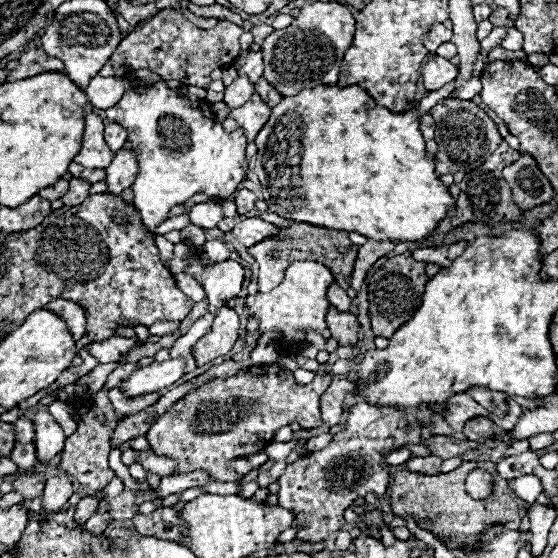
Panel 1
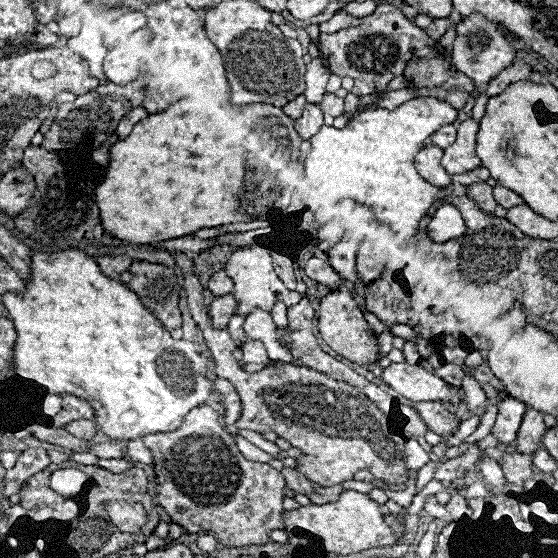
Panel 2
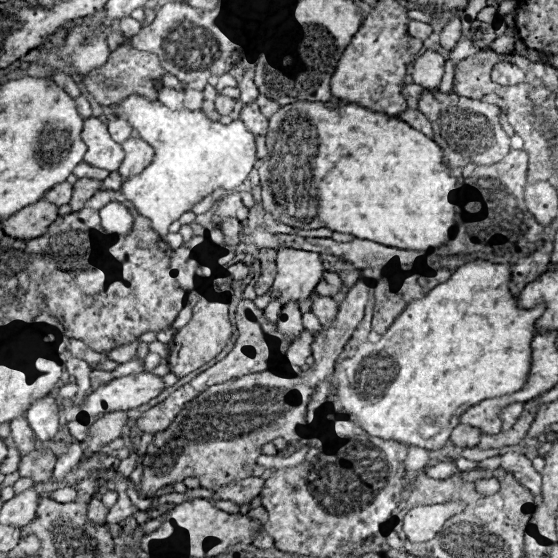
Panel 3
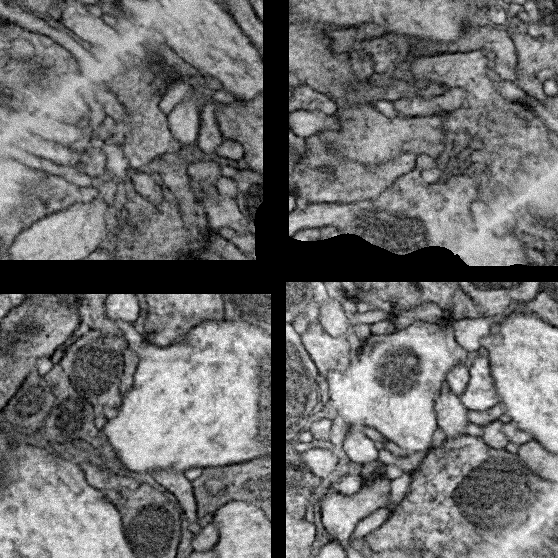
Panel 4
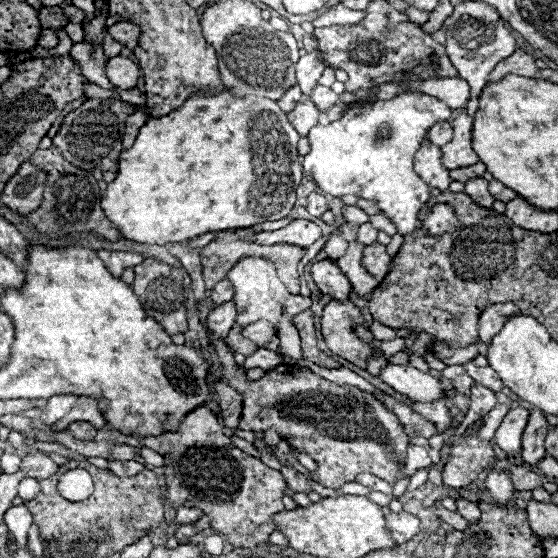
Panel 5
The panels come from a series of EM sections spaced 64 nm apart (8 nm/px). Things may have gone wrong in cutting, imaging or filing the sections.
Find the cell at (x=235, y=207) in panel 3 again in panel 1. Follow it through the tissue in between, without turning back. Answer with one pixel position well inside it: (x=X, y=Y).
(x=246, y=199)

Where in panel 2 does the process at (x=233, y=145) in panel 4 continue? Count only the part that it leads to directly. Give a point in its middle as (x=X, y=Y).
(x=544, y=463)

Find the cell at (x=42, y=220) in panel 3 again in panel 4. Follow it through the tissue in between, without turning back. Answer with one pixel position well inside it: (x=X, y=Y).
(x=539, y=461)

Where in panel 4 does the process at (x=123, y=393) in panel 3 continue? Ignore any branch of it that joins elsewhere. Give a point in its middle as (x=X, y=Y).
(x=75, y=16)

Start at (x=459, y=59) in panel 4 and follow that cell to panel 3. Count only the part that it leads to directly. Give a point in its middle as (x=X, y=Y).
(x=348, y=486)

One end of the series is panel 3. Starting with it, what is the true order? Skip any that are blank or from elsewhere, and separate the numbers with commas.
3, 2, 5, 1, 4

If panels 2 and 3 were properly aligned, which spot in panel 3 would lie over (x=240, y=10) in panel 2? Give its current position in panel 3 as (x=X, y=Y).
(x=322, y=6)

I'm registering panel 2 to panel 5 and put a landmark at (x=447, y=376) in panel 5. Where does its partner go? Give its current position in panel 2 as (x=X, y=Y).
(x=442, y=372)

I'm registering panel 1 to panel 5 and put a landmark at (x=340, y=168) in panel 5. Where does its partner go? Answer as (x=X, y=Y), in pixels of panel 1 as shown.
(x=217, y=168)

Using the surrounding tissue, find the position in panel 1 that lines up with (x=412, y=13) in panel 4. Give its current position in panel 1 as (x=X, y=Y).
(x=427, y=369)

